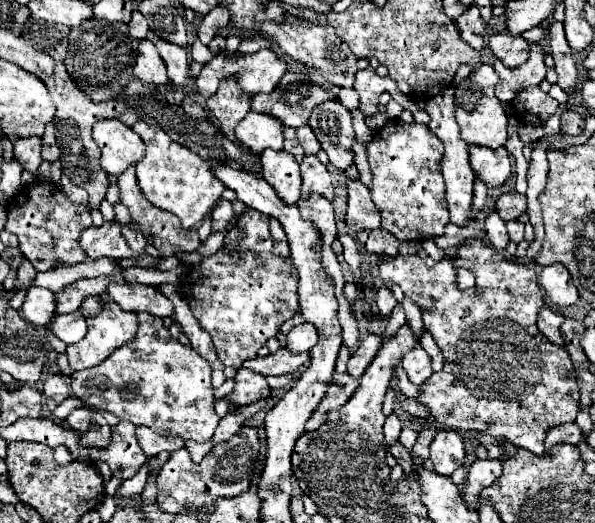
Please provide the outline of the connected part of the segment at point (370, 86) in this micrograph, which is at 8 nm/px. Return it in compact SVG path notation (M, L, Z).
M365 68L365 70L359 70L355 74L355 86L353 86L359 96L361 96L361 102L359 102L359 110L363 112L363 116L373 116L377 112L377 106L379 106L379 96L383 92L399 92L397 84L389 78L389 76L377 76L373 68Z

